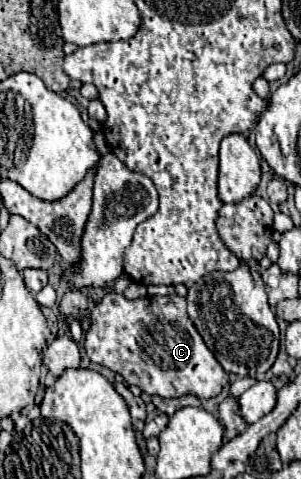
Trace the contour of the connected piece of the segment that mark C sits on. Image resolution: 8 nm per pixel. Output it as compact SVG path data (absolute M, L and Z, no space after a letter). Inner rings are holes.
M111 292L91 312L91 328L85 342L87 356L121 374L127 384L139 386L145 394L159 394L163 398L185 394L201 400L213 398L229 382L227 372L193 328L185 308L185 298L177 294L127 300Z

